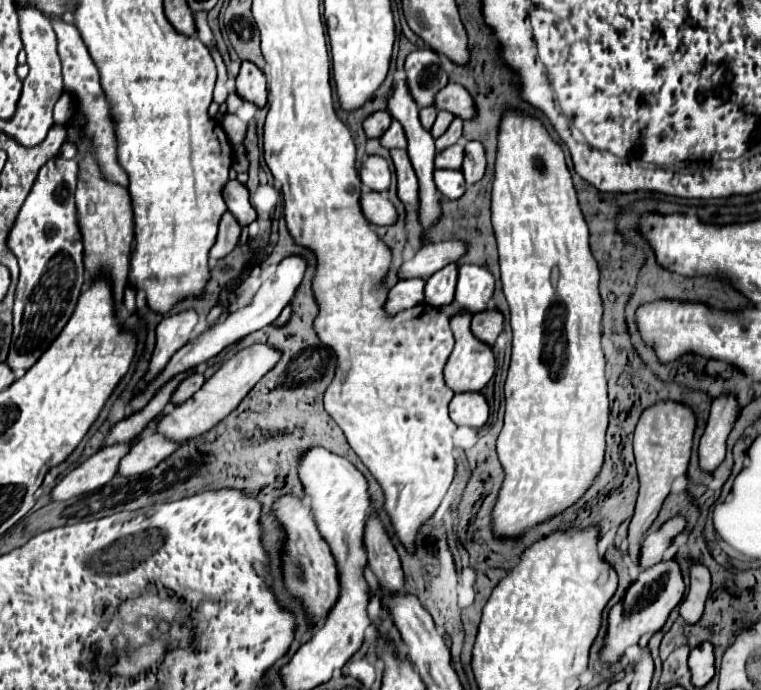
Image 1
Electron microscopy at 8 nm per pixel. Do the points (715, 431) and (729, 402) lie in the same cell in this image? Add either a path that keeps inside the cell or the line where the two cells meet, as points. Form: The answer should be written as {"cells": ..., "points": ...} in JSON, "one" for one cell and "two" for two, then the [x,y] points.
{"cells":"one","points":[[724,417]]}

